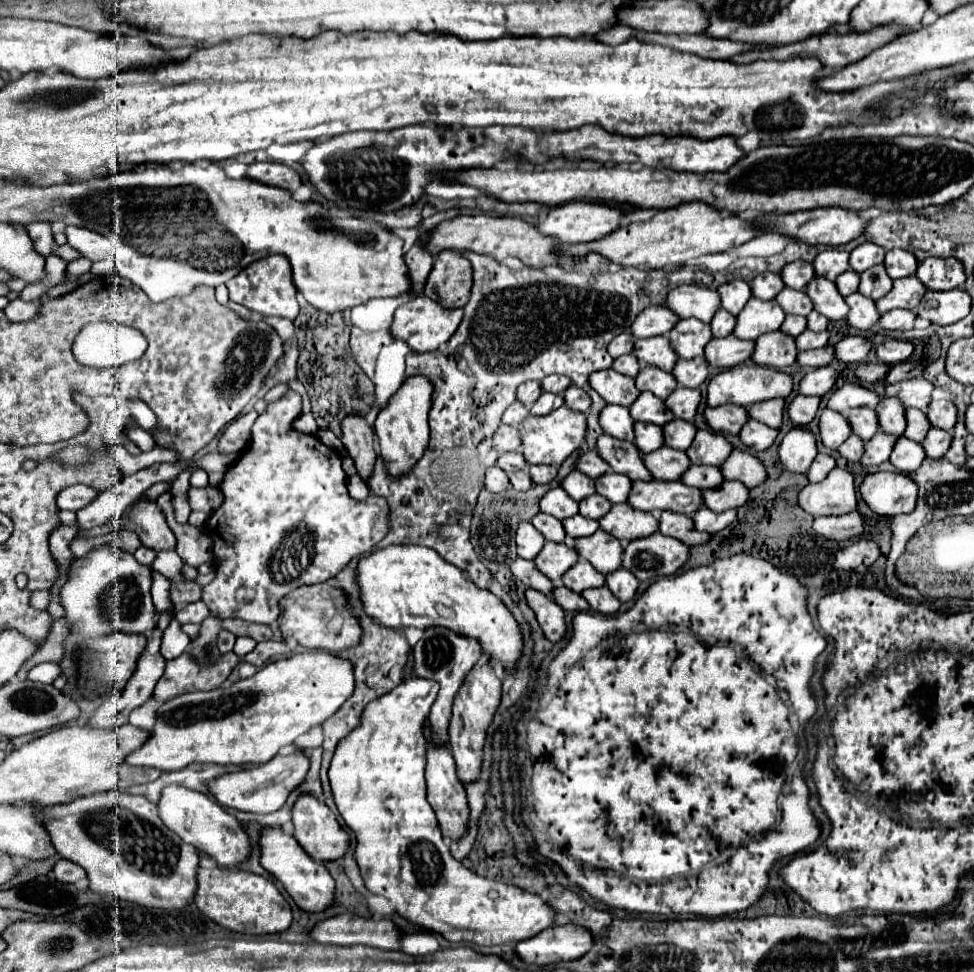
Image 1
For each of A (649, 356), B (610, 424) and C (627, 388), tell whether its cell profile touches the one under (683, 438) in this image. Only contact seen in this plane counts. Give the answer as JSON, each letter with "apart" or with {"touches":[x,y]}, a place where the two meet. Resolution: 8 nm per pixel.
{"A":"apart","B":"apart","C":"apart"}

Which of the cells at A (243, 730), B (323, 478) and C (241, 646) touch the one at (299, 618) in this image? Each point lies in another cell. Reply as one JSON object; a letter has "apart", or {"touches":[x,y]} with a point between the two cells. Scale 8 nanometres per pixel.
{"A":{"touches":[321,648]},"B":{"touches":[291,591]},"C":"apart"}

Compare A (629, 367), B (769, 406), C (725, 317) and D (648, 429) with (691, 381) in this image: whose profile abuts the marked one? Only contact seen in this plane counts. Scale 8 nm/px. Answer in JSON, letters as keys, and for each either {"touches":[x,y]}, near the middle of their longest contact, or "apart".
{"A":"apart","B":"apart","C":"apart","D":"apart"}

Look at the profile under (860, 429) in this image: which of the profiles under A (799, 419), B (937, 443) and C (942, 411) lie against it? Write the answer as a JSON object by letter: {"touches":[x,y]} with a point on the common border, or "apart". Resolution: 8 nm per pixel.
{"A":"apart","B":"apart","C":"apart"}

